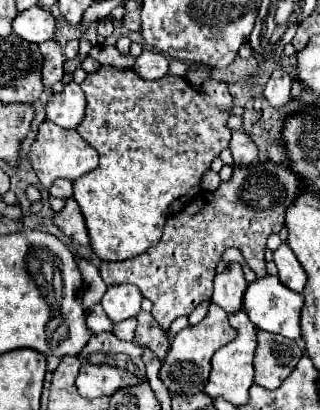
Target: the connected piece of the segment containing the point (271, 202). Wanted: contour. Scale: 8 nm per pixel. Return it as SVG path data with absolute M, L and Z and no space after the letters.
M253 163L249 167L235 167L229 183L221 183L221 187L213 193L201 191L201 199L193 199L183 211L171 215L169 221L165 223L161 241L157 245L153 245L143 255L137 255L133 259L103 263L99 267L101 277L107 285L117 285L117 283L137 285L139 291L153 303L153 311L151 311L153 317L167 331L173 319L181 315L189 315L195 309L195 305L211 299L211 283L213 283L215 267L221 261L221 255L225 249L237 247L243 253L245 263L255 271L257 277L267 275L265 257L263 257L267 247L267 237L271 233L279 233L279 229L283 227L285 209L295 201L293 197L297 195L299 189L301 189L301 181L297 181L297 175L285 165Z

